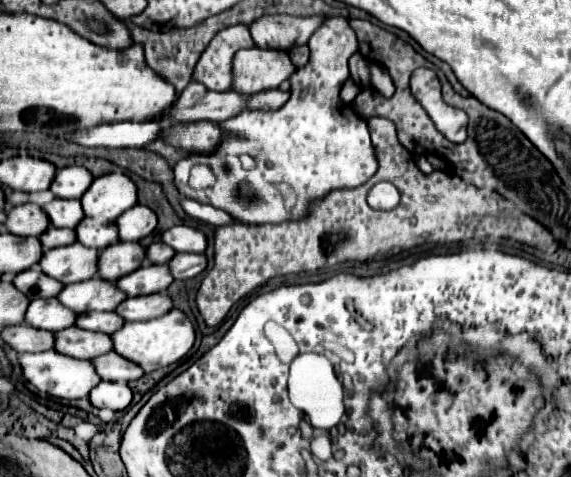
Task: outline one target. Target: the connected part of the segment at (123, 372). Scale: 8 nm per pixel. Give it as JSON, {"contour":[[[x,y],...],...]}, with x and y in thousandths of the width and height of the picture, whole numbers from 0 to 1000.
{"contour":[[[191,738],[180,746],[170,746],[163,755],[163,767],[170,776],[170,784],[177,788],[177,797],[191,797],[191,801],[229,801],[250,788],[250,776],[226,759],[222,751],[208,746],[205,738]]]}

